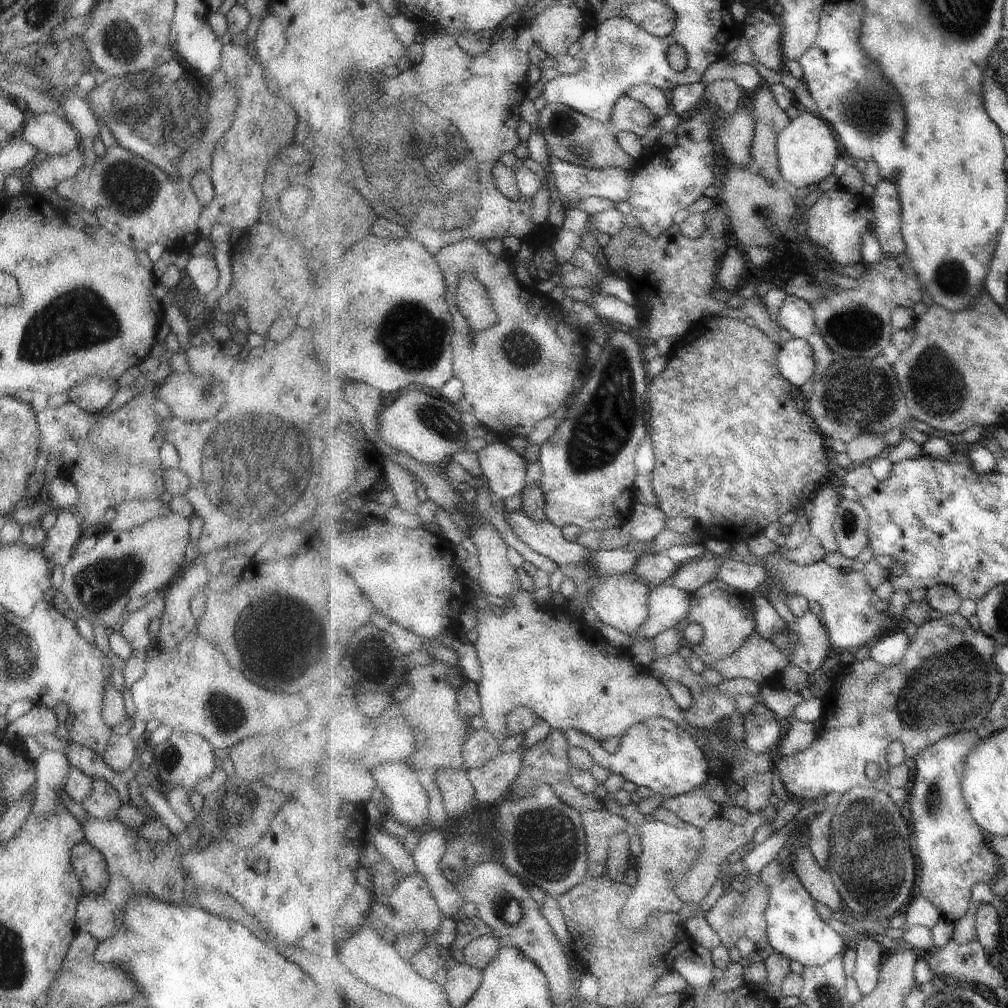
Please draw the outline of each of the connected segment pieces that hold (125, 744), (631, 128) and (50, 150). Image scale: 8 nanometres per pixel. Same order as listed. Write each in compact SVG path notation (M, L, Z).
M109 736L105 750L99 754L103 764L111 768L113 772L127 770L137 759L136 744L129 739L129 736Z
M624 95L615 106L610 126L611 129L633 132L643 137L656 120L657 116L645 104Z
M53 112L26 113L27 120L18 134L38 152L44 155L63 155L80 146L77 143L79 137L61 116Z

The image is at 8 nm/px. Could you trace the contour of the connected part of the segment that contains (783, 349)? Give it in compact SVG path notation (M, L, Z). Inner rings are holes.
M795 337L790 341L783 341L779 346L778 368L783 377L796 387L811 382L816 370L811 344Z

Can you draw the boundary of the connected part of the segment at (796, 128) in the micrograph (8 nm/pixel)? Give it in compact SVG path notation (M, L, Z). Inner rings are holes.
M800 109L799 116L791 120L791 124L780 133L777 142L782 182L801 190L811 184L823 182L827 176L833 174L835 164L838 164L841 154L839 144L834 130L825 120Z

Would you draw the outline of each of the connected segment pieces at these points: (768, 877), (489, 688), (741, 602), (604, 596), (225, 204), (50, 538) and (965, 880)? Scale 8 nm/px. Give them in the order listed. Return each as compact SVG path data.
M791 856L783 862L776 859L771 861L759 875L760 882L763 882L771 892L766 922L768 923L768 940L774 952L779 952L803 966L820 966L830 962L831 958L838 956L841 952L845 952L848 948L847 943L843 942L843 938L819 916L817 902L799 880Z
M482 588L469 590L469 603L479 606L479 631L474 646L483 676L478 684L482 701L481 715L485 726L497 741L502 743L511 736L510 718L521 708L534 709L539 717L549 723L551 729L574 729L593 736L593 740L599 743L610 738L622 738L635 724L647 722L653 717L673 720L696 739L703 736L703 729L689 726L683 710L671 697L671 692L651 674L646 662L635 664L628 649L611 646L599 631L587 625L583 617L566 609L549 612L539 608L533 593L522 589L515 592L507 598L511 606L505 608L503 614L495 616L490 611L491 605L486 603L487 595Z
M716 579L705 584L705 586L692 595L691 613L686 620L677 624L676 629L679 630L679 634L683 638L682 629L685 625L693 624L694 622L702 627L704 637L698 645L689 645L687 640L683 638L681 646L689 647L705 664L709 665L711 662L715 662L715 660L723 660L723 658L727 658L733 652L737 652L737 650L743 648L747 640L756 632L757 624L755 621L753 598L741 590Z
M618 575L597 577L598 582L591 588L586 605L591 605L603 624L610 625L627 635L635 634L647 622L651 587L643 584L641 580L633 580L631 576L625 578L626 575L620 575L619 579L618 577Z
M232 41L221 46L219 54L219 67L221 73L225 74L225 80L233 84L235 96L237 96L237 106L233 112L231 125L217 142L211 160L209 160L208 175L213 190L213 199L207 206L203 206L197 220L198 237L208 239L208 232L213 224L225 224L230 230L239 229L241 232L249 229L259 217L259 200L261 200L261 184L263 183L265 172L269 164L273 163L279 150L286 148L293 138L293 128L297 127L297 118L291 106L285 102L279 106L279 100L275 100L273 94L267 92L265 82L263 82L263 64L256 58L249 46L238 46Z
M55 509L55 524L47 530L47 536L38 549L45 562L53 561L54 565L63 566L73 555L75 546L85 535L83 525L72 509Z
M963 730L949 734L923 750L916 759L916 776L909 796L917 854L921 856L917 858L916 894L952 917L954 926L971 909L973 886L979 882L989 885L1002 872L1003 866L1003 859L989 848L988 835L971 816L961 786L965 760L979 742L976 730Z

